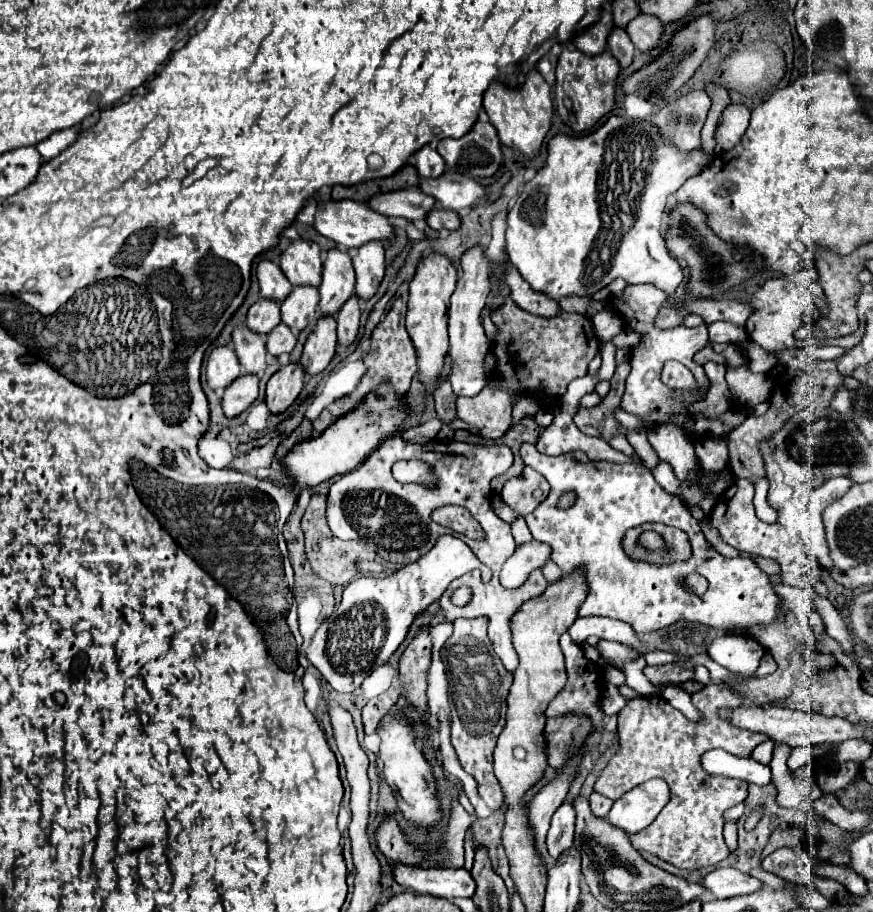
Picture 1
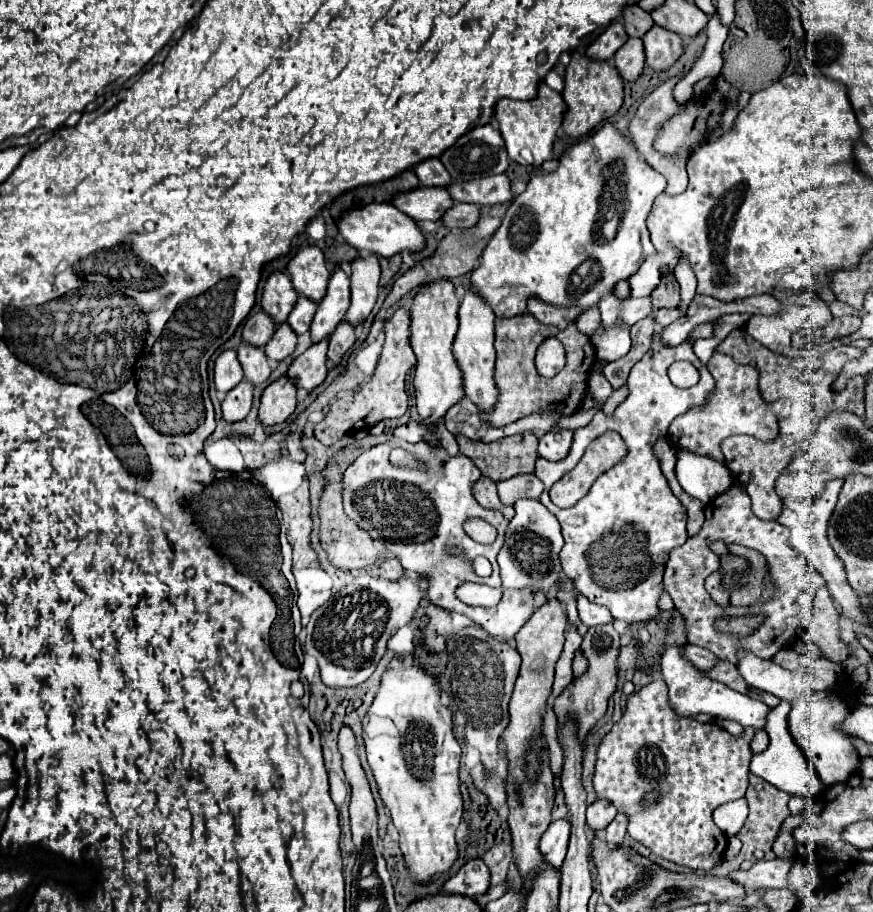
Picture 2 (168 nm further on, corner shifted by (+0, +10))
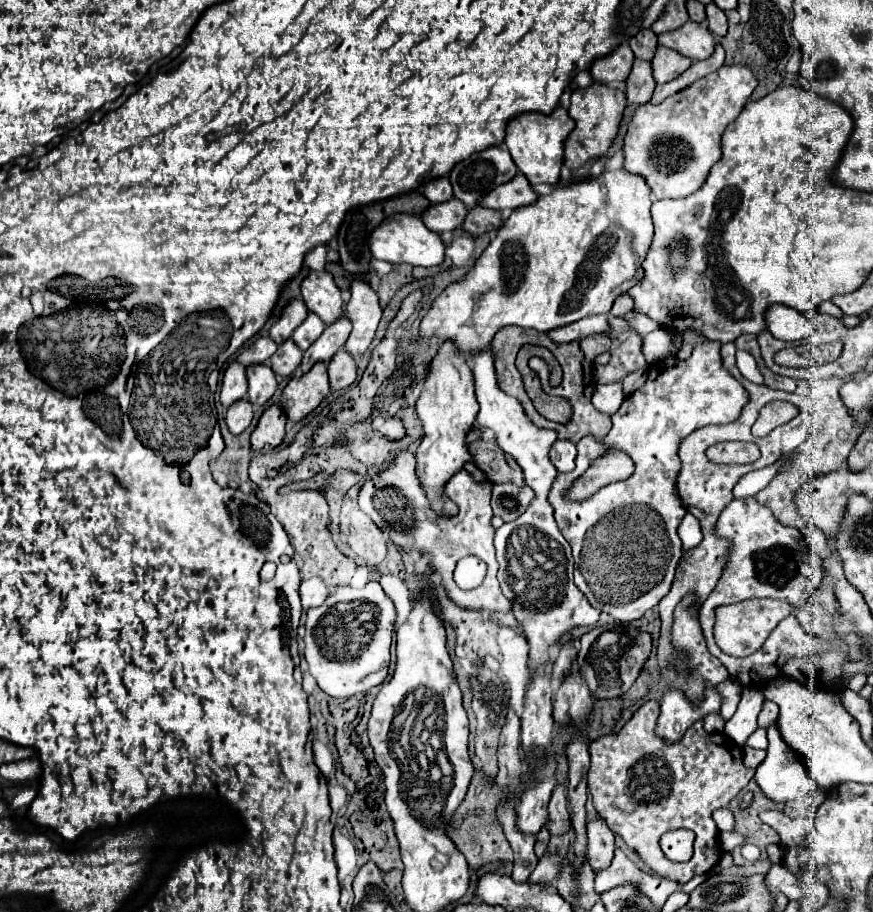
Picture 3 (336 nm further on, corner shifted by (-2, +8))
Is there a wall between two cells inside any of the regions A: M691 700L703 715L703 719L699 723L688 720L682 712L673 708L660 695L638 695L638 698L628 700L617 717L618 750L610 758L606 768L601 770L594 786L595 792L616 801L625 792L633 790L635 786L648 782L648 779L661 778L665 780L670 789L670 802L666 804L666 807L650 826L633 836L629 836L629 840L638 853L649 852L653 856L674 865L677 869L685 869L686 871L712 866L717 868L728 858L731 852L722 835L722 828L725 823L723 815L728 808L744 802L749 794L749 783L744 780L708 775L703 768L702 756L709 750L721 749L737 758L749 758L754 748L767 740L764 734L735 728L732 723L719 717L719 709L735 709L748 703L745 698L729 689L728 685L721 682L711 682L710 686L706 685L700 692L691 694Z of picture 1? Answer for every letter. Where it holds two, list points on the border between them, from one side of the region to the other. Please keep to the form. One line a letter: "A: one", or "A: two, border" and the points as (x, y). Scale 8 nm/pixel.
A: one

